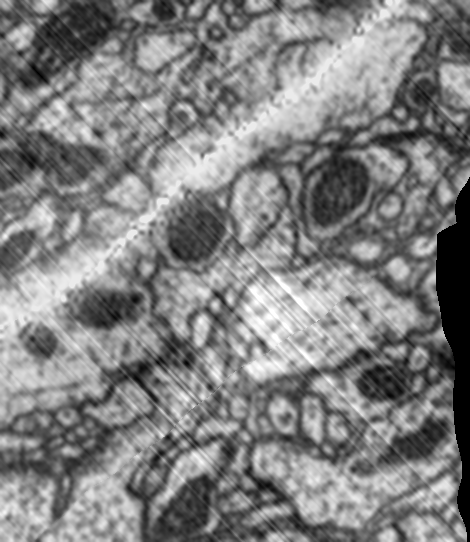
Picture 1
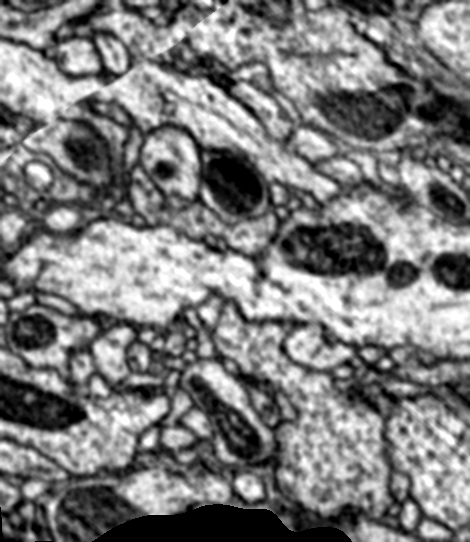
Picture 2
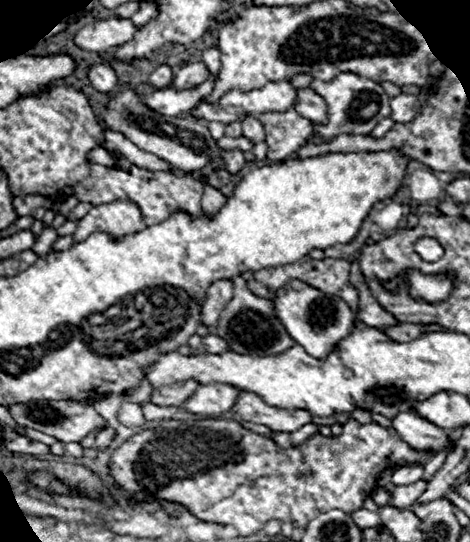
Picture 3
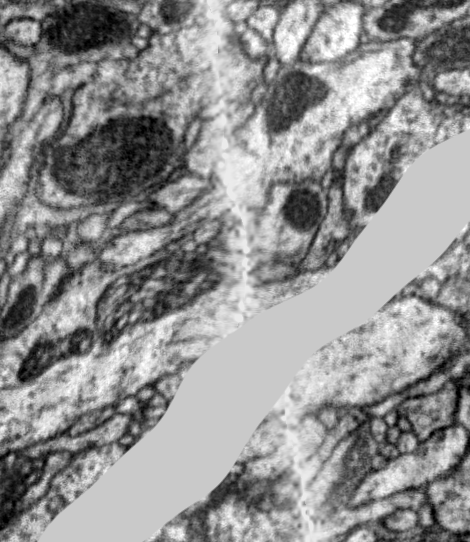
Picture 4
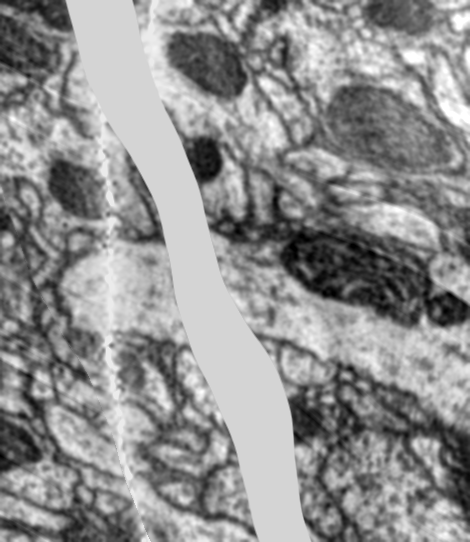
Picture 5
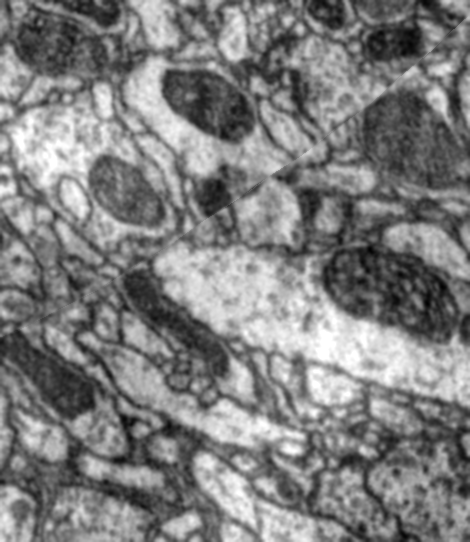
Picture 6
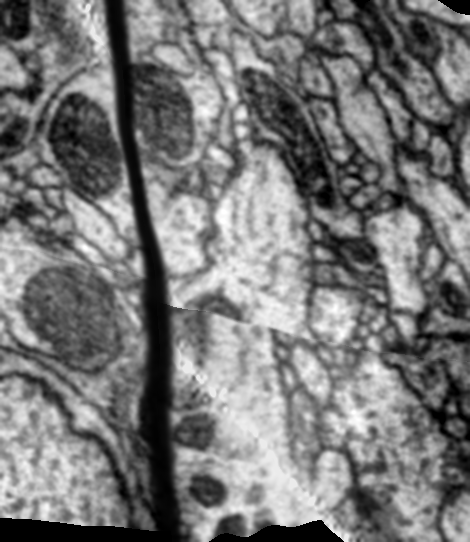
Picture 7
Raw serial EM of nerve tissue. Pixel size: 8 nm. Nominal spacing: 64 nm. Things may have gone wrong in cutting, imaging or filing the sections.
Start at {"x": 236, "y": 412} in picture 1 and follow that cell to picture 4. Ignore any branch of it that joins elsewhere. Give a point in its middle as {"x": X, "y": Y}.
{"x": 377, "y": 428}

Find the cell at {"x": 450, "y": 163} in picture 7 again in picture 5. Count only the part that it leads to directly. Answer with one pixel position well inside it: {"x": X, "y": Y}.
{"x": 105, "y": 504}

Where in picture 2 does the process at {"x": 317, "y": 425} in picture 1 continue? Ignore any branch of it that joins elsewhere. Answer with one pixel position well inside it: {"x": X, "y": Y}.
{"x": 109, "y": 350}

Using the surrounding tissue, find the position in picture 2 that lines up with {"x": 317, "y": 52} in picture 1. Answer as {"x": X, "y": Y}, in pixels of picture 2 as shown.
{"x": 90, "y": 51}

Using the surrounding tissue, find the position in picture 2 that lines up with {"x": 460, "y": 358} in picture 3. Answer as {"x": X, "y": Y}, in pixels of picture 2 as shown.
{"x": 37, "y": 89}

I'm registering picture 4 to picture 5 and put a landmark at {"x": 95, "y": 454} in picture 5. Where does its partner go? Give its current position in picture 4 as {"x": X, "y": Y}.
{"x": 422, "y": 470}

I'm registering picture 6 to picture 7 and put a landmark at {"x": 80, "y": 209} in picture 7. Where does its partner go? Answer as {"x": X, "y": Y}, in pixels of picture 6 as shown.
{"x": 268, "y": 110}

